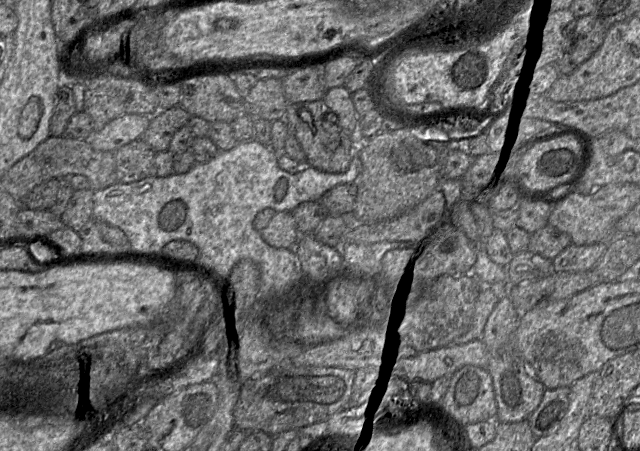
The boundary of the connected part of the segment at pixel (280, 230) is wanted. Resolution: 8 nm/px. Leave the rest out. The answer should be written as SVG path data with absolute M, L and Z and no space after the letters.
M275 212L268 224L259 231L266 243L275 248L293 248L300 233L291 212Z

